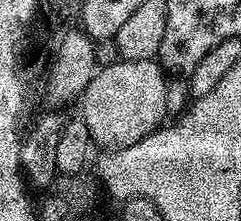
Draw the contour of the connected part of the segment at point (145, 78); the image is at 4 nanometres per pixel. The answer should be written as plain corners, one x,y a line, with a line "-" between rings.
125,59
99,68
82,96
82,118
97,145
104,149
129,147
161,126
168,111
168,87
164,79
166,72
156,59

